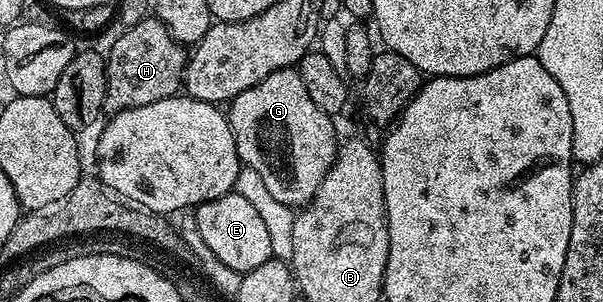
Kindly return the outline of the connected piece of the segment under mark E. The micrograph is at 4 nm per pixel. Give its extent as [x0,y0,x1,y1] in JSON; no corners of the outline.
[192,191,274,274]

